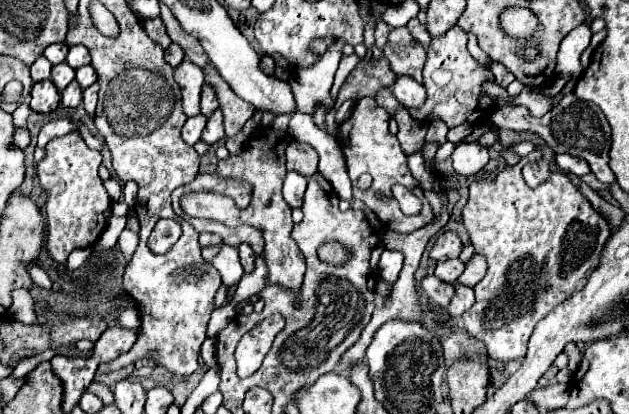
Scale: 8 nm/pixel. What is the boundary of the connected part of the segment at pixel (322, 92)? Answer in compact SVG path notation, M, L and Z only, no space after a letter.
M336 40L328 46L328 50L320 56L320 60L312 66L312 68L306 68L304 72L294 72L290 76L290 86L292 86L292 92L294 92L294 98L296 98L296 104L300 106L300 112L306 112L306 114L312 114L314 116L314 122L324 128L324 114L326 110L334 104L334 100L330 98L330 88L332 88L332 82L334 82L334 72L338 68L338 62L342 58L342 48L344 48L346 40Z

